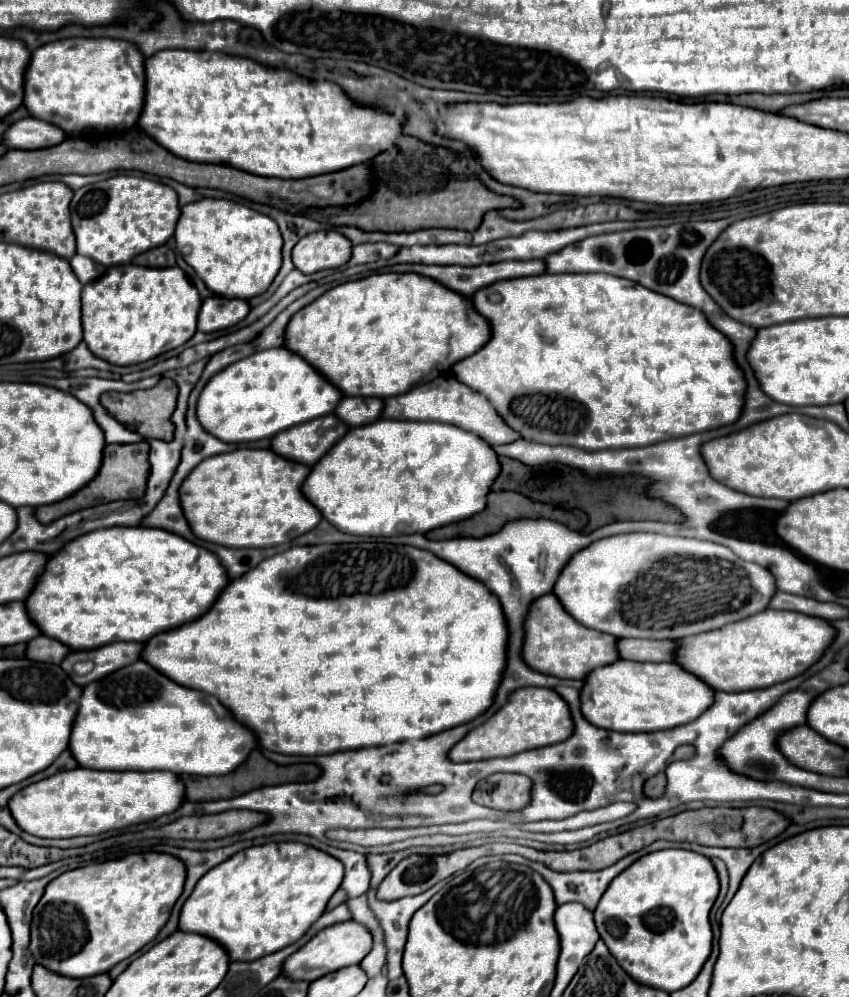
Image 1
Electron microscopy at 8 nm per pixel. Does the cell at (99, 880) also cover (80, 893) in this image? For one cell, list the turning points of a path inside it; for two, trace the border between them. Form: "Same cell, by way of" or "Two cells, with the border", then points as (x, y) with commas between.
Same cell, by way of (88, 888)

